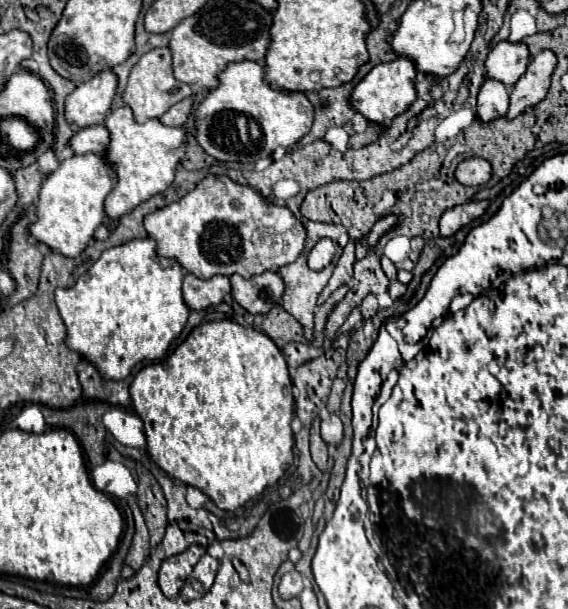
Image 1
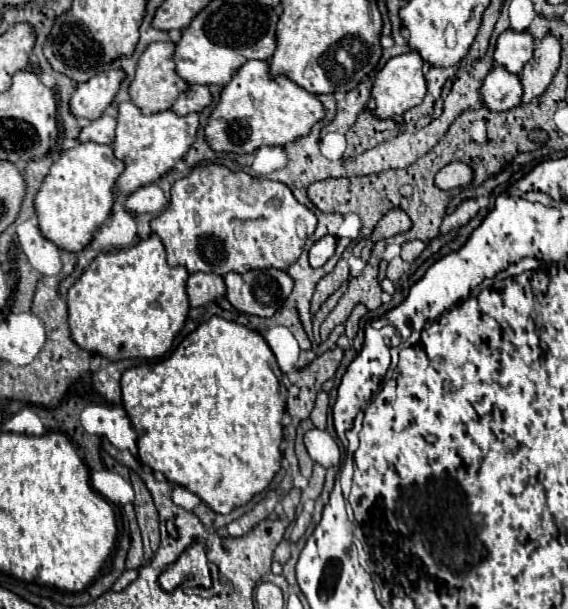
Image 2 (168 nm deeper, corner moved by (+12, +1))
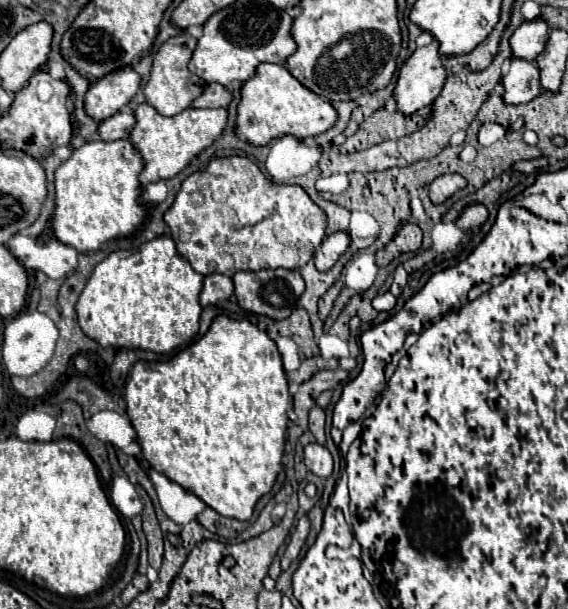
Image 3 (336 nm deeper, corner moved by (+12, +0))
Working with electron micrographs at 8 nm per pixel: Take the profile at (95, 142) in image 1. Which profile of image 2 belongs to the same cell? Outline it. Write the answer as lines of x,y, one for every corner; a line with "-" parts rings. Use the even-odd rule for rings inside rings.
100,116
98,120
92,120
86,128
80,132
80,142
96,142
96,144
112,144
114,142
114,130
116,130
116,118
112,116

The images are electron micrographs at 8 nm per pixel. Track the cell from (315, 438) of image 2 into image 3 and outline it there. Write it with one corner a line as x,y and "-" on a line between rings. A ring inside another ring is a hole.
308,443
304,447
304,463
308,471
312,471
318,477
330,477
334,469
334,459
330,451
320,443

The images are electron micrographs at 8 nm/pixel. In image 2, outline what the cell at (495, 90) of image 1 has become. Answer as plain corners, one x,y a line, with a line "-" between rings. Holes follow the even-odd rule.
494,66
480,88
484,104
494,112
504,112
514,106
520,106
522,92
524,90
520,86
520,76
508,74
504,66

